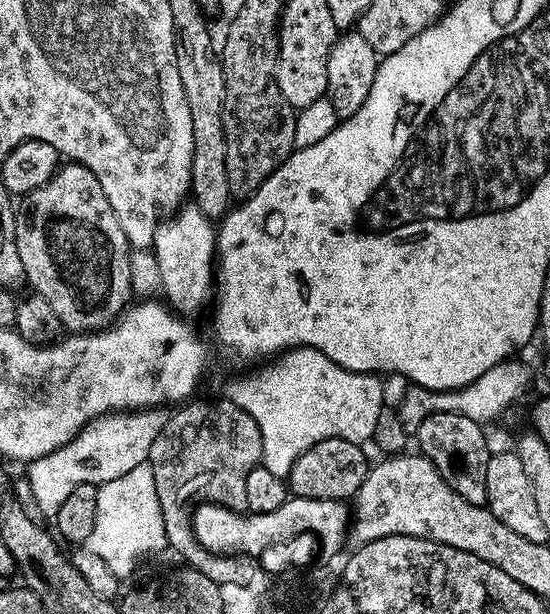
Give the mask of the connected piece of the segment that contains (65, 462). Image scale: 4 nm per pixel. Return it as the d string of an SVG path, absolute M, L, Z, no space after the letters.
M149 408L135 412L113 412L97 418L94 422L89 422L75 438L71 438L62 448L27 463L26 485L31 501L36 501L37 508L48 517L48 520L55 519L58 508L62 508L66 496L70 496L70 492L74 492L78 484L94 484L99 488L105 482L118 480L118 476L126 476L126 472L145 465L150 452L150 444L154 444L158 432L162 432L165 421L166 414L163 409Z

